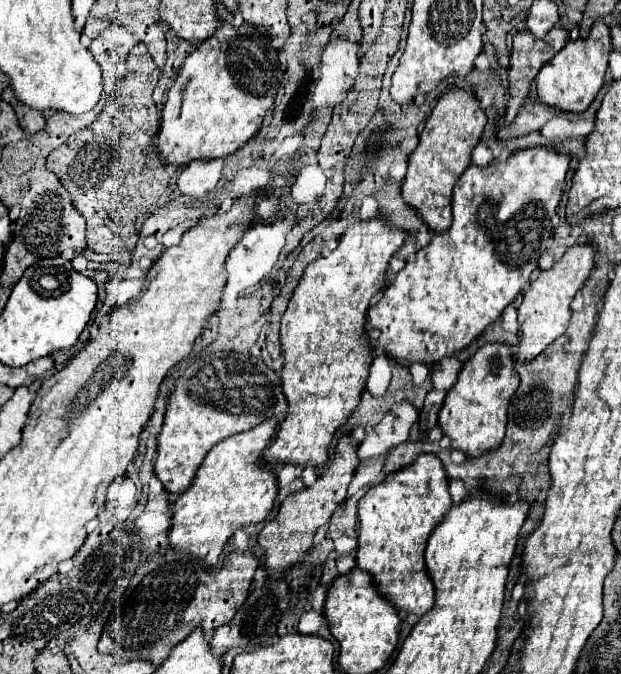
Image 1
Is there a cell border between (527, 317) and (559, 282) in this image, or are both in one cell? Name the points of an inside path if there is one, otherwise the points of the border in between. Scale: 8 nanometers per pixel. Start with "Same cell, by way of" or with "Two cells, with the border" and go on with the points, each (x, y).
Same cell, by way of (541, 318)

